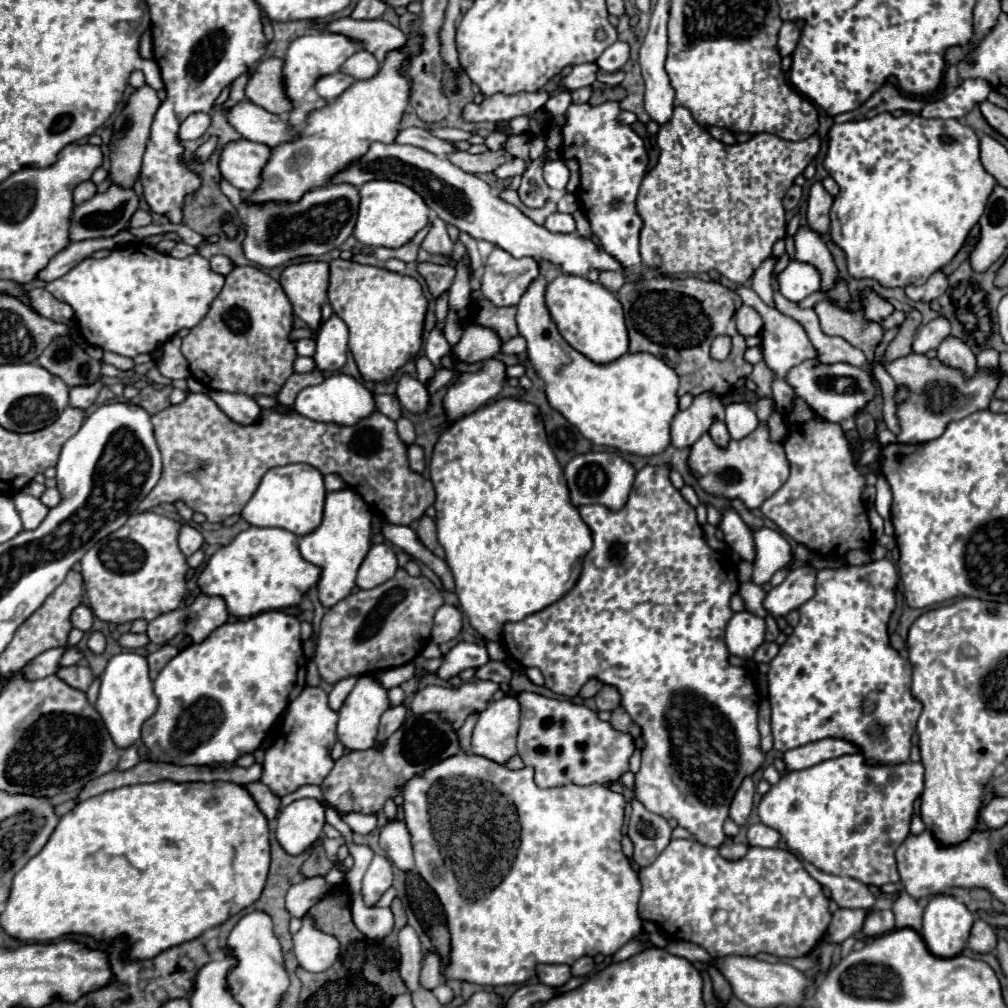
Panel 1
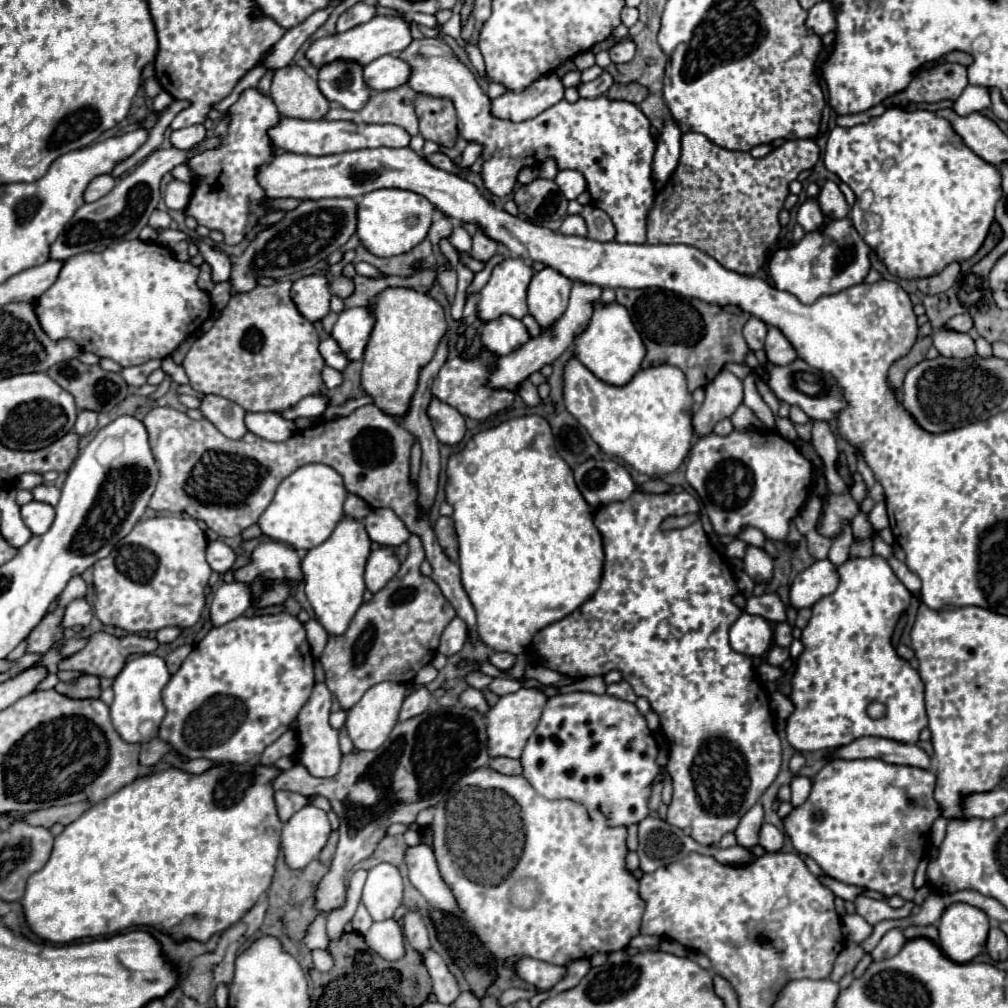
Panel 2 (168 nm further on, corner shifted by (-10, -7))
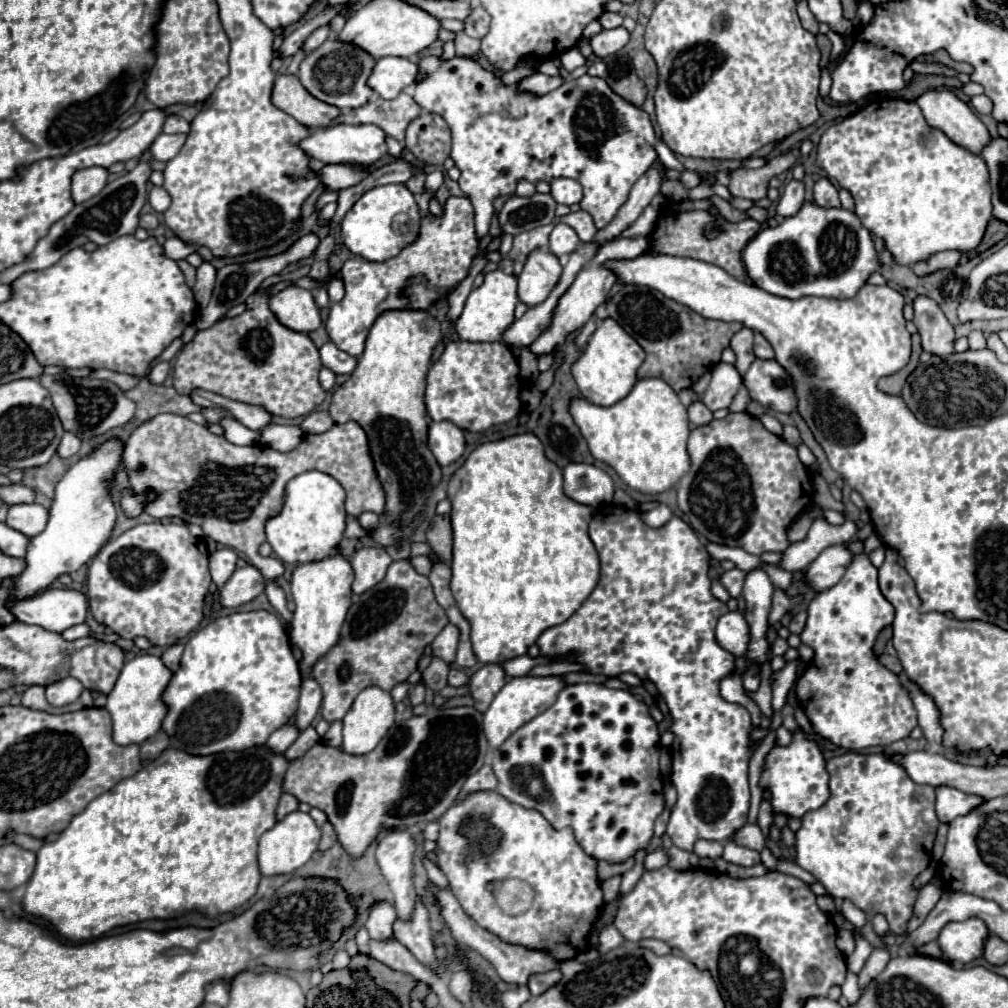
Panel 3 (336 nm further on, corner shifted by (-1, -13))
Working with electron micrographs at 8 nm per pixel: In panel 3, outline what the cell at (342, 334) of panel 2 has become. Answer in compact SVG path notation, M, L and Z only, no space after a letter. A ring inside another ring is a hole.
M449 197L441 215L425 215L421 217L421 231L419 237L401 249L401 253L389 261L383 263L371 263L365 259L347 259L341 267L343 283L345 283L345 295L339 303L331 305L329 319L325 323L325 329L329 333L329 339L345 353L359 357L365 349L365 339L369 333L369 327L375 323L375 319L385 311L395 309L413 309L413 311L431 311L441 299L447 299L449 293L469 275L471 261L479 253L479 237L475 233L475 211L467 197Z

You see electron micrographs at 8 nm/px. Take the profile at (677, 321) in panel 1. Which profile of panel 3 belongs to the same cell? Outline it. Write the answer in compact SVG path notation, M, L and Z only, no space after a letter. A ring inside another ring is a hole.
M619 283L611 297L597 307L597 319L615 319L647 353L645 363L639 367L639 379L657 377L663 379L673 391L689 389L705 371L721 361L721 351L729 347L731 337L743 327L741 323L725 323L705 319L689 307L663 297L659 291Z

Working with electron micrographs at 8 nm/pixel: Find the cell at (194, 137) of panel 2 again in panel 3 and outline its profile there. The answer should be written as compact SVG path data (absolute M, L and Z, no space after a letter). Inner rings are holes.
M161 133L151 143L149 153L151 153L151 157L155 161L169 161L169 159L173 159L181 151L183 143L185 143L185 135L167 135L167 133Z

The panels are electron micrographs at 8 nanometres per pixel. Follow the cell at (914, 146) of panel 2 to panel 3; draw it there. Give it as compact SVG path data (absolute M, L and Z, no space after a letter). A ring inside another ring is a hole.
M877 99L877 101L871 101L869 105L865 105L863 109L859 109L857 113L849 115L847 119L843 119L841 123L831 125L823 133L823 137L819 141L819 147L817 147L817 165L821 169L825 169L831 179L835 179L843 189L847 189L853 195L857 217L861 217L861 223L871 233L879 235L885 241L887 249L893 253L893 257L895 257L895 261L899 265L911 265L911 263L917 263L921 259L927 259L929 255L933 255L937 251L947 251L947 249L971 251L971 249L975 249L981 243L983 233L985 233L985 227L987 227L987 223L991 219L991 187L989 187L989 171L987 171L985 161L979 155L971 153L969 149L953 143L941 129L929 127L927 121L923 119L921 109L917 109L917 105L913 101L903 101L903 99Z

